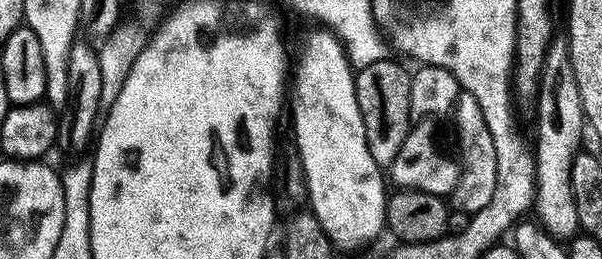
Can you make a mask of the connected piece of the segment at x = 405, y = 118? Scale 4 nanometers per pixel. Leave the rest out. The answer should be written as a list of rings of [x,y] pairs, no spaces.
[[[386,56],[379,64],[371,64],[368,68],[356,71],[355,96],[359,100],[359,112],[363,116],[363,128],[367,136],[367,148],[371,148],[371,160],[382,168],[387,168],[395,160],[399,148],[403,148],[403,140],[407,140],[413,113],[411,112],[411,74],[404,70],[392,57]]]

